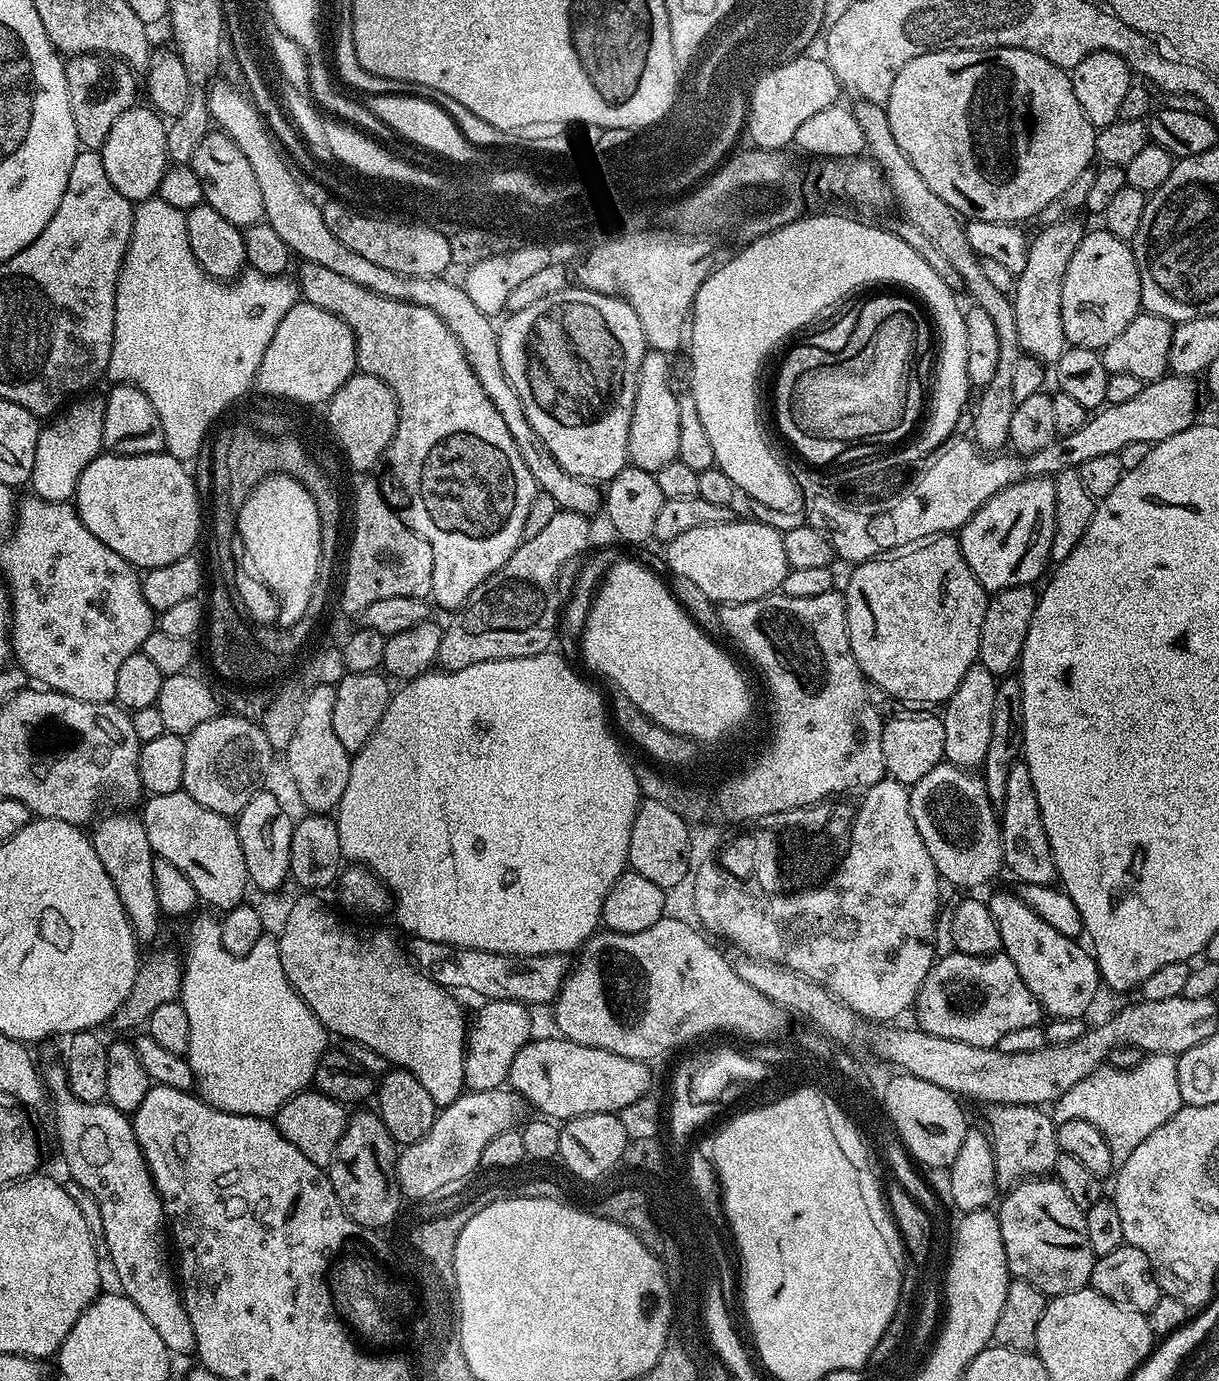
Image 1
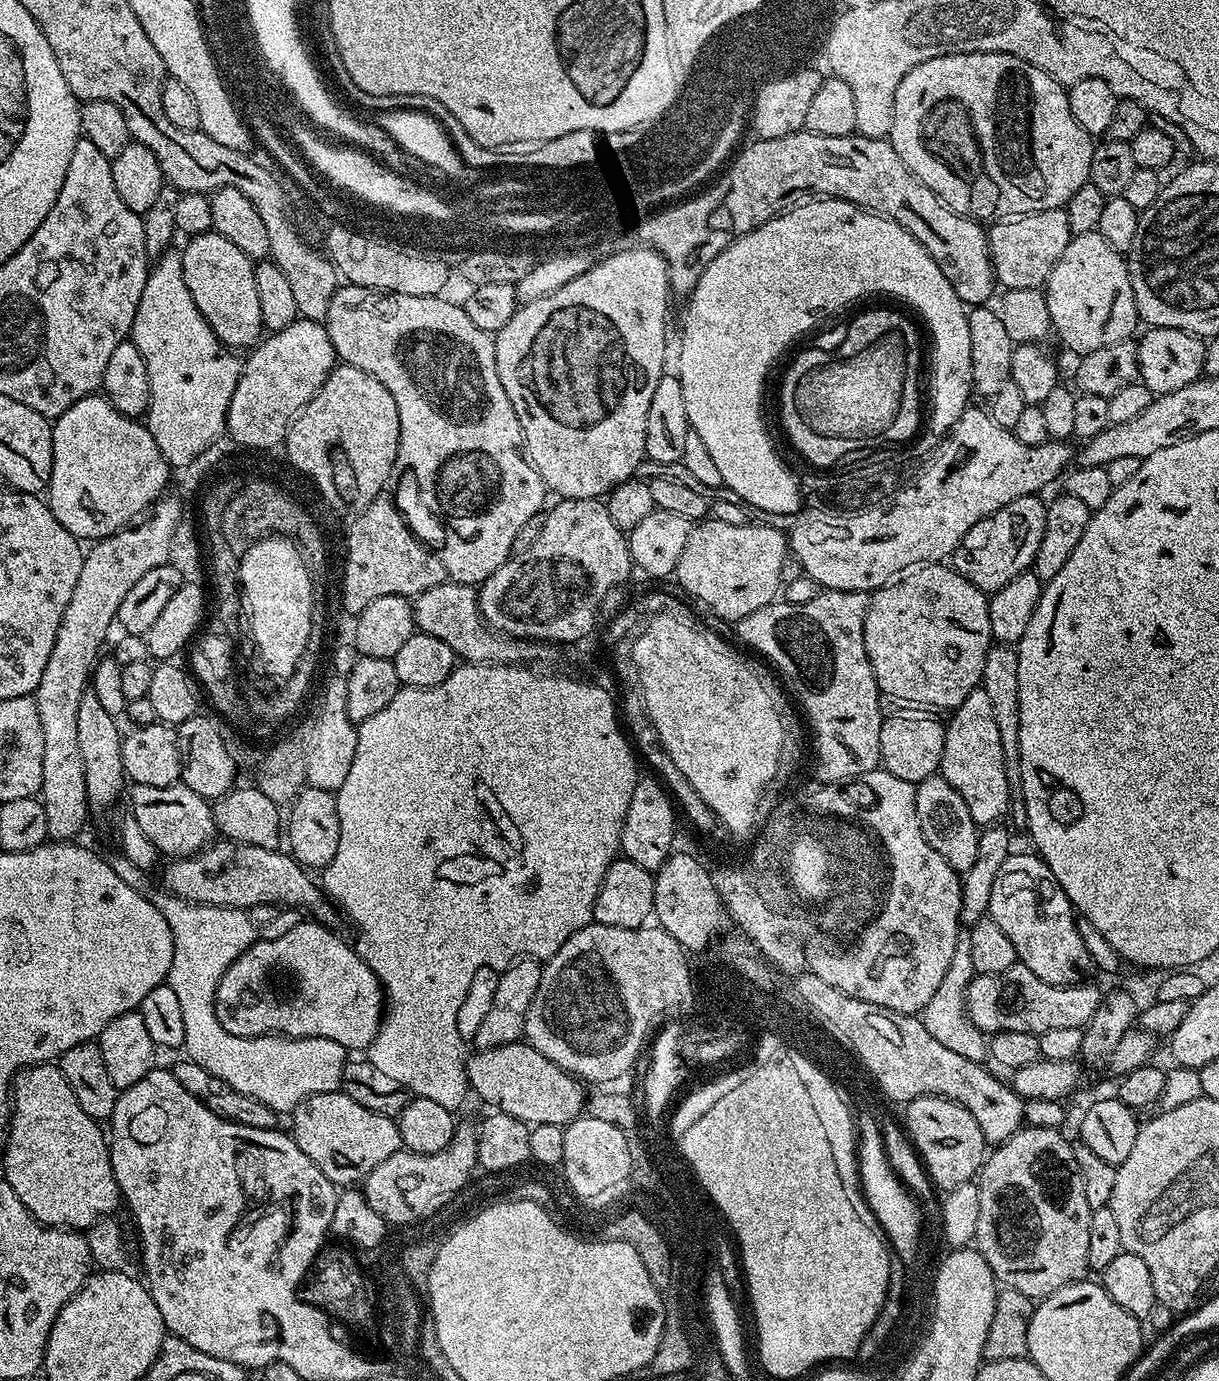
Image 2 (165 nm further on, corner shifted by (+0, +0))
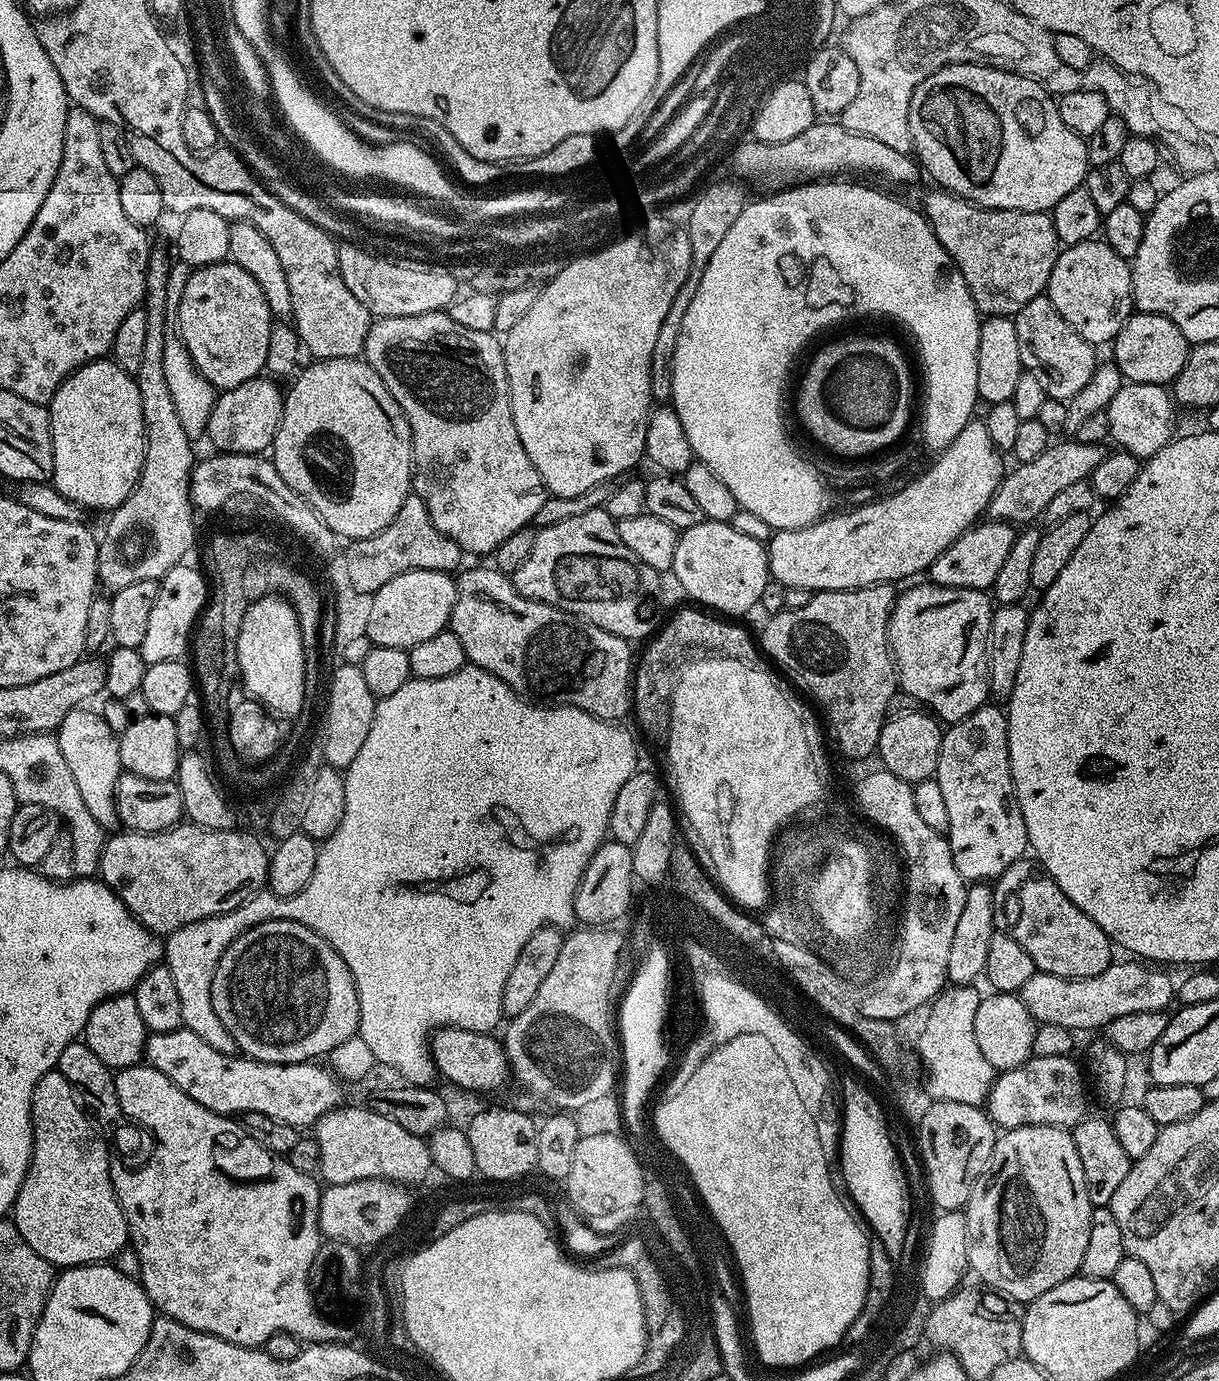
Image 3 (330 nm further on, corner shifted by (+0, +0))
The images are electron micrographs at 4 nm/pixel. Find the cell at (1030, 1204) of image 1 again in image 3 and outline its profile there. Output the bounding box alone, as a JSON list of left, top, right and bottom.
[963,1124,1092,1302]

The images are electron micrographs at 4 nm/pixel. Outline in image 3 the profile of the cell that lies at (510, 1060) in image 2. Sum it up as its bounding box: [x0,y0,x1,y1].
[430,1028,510,1092]

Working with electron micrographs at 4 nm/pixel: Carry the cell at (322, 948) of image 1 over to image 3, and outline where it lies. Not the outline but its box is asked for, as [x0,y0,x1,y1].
[212,920,360,1064]

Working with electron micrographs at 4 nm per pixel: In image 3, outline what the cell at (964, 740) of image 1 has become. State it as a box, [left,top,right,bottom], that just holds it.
[934,702,1029,881]

